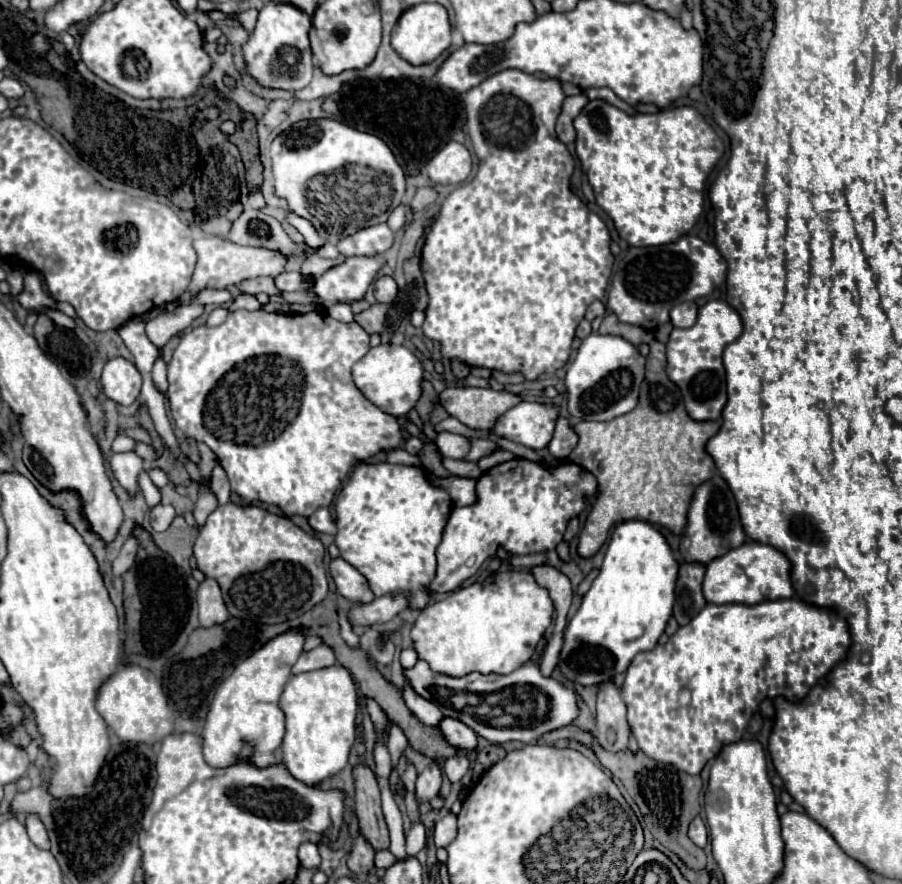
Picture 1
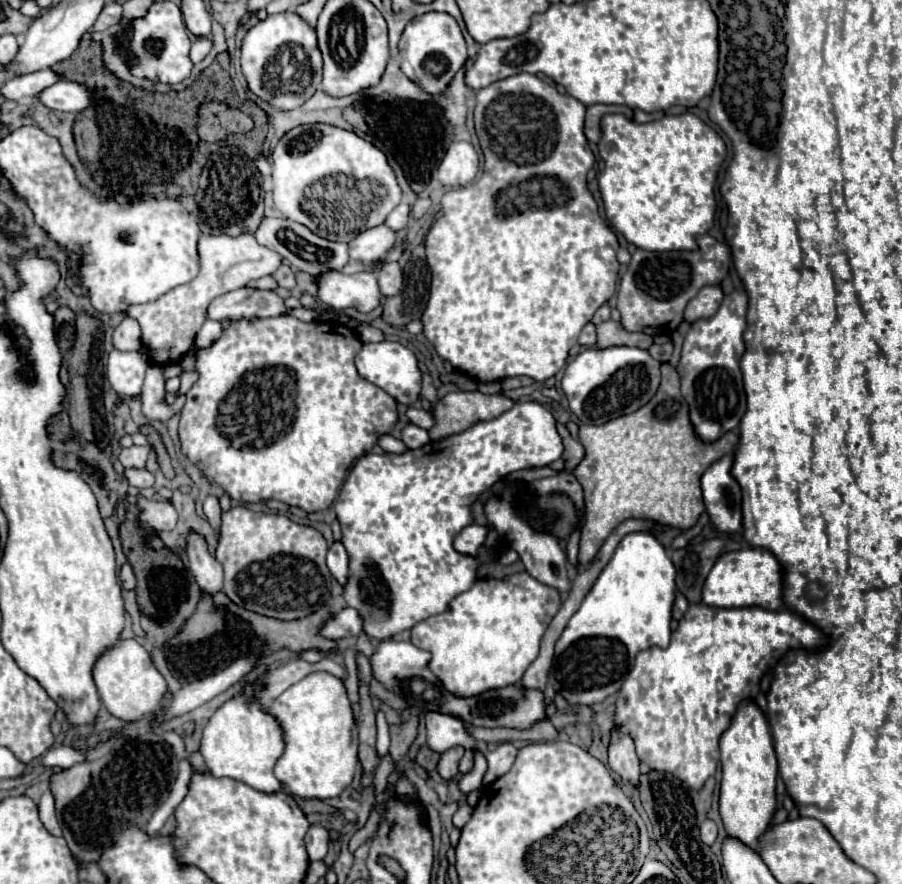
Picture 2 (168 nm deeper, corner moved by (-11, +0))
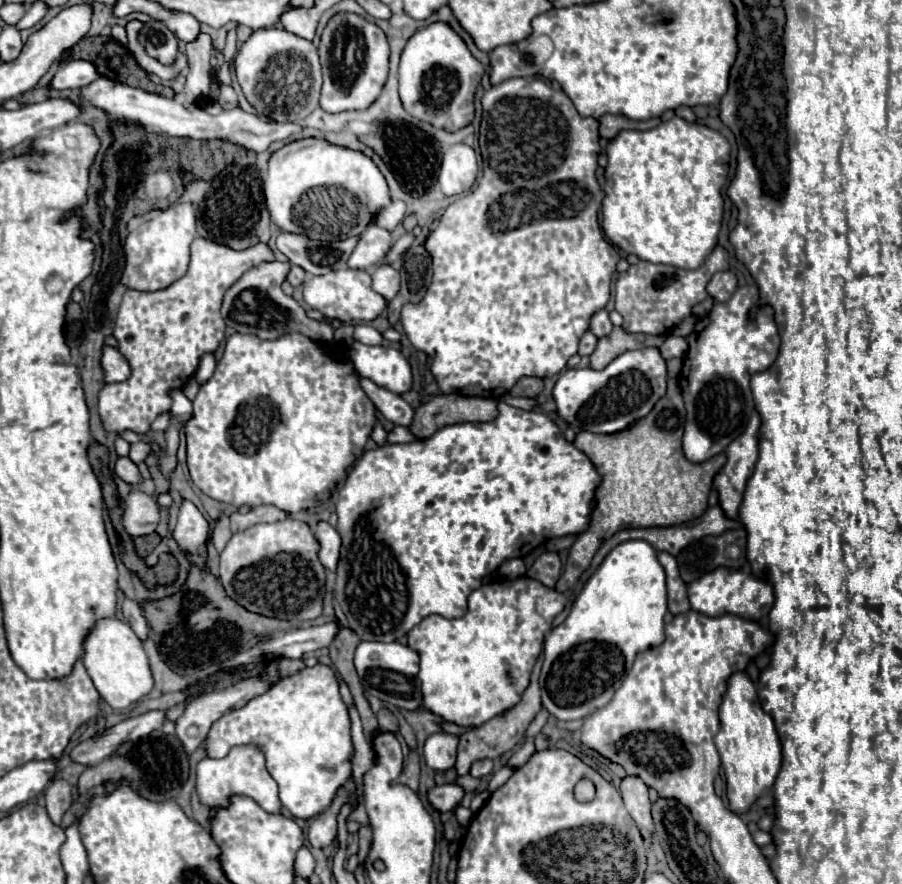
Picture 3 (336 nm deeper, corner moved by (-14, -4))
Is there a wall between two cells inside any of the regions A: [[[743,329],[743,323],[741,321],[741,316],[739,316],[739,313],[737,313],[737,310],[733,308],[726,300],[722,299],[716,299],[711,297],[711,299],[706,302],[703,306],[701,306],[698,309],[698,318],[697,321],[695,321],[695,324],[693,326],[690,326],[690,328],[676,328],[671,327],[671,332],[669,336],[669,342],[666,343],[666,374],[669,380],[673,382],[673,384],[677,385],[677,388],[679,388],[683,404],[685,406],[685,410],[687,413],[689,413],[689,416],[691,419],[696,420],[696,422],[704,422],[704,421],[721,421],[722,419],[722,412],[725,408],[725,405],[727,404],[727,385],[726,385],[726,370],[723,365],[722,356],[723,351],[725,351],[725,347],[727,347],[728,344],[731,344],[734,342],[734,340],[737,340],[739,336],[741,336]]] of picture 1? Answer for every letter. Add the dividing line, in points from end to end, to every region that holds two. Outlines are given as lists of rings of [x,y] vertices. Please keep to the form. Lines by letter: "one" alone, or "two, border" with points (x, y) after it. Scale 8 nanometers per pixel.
A: one

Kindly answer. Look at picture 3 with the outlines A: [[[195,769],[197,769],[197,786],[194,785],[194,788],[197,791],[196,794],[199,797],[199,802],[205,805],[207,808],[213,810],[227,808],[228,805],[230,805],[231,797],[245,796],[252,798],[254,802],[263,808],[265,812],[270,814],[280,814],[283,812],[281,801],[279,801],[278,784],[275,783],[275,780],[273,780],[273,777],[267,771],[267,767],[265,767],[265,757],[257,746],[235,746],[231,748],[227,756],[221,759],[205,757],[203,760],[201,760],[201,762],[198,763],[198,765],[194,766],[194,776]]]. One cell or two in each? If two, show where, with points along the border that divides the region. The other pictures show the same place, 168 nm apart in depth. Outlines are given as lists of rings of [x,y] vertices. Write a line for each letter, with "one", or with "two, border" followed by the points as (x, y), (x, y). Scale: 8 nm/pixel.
A: one

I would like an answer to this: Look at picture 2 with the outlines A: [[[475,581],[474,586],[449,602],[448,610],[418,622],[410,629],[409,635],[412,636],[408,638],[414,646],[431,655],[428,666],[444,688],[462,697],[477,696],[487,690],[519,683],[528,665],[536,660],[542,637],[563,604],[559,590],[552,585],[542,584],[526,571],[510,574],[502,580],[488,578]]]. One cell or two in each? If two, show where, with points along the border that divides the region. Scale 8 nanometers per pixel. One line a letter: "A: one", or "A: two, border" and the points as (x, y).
A: one

